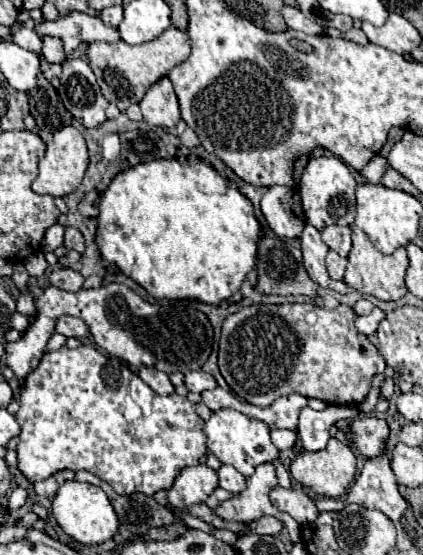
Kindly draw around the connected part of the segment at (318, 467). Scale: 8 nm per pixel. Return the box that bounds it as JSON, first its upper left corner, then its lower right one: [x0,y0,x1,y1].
[290,437,356,499]

